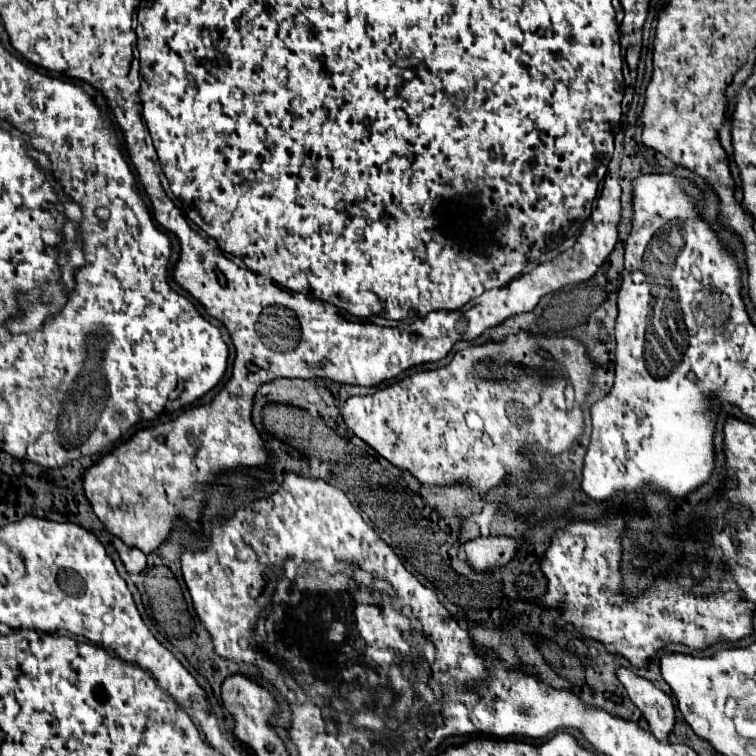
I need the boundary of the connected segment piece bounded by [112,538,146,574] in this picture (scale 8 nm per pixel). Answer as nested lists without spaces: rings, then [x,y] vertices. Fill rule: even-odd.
[[[114,538],[112,546],[116,548],[120,560],[124,562],[124,566],[126,566],[126,570],[130,574],[138,574],[146,566],[146,554],[140,552],[138,548],[132,548],[132,546],[124,544],[124,542],[120,542],[120,538]]]

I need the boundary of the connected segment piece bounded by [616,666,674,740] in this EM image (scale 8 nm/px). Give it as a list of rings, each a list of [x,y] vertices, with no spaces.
[[[618,666],[616,678],[624,684],[632,702],[642,710],[650,730],[664,740],[674,726],[674,706],[670,696],[656,688],[648,678],[642,678],[624,666]]]

